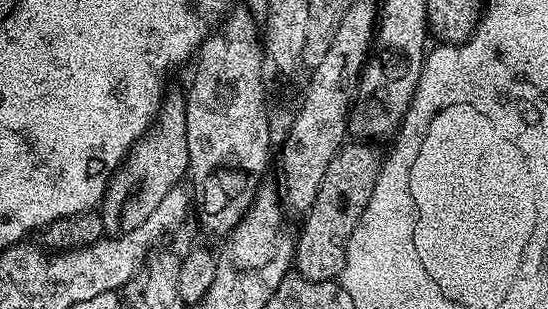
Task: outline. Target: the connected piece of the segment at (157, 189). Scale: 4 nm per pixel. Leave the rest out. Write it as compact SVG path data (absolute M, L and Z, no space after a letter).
M168 92L159 105L159 114L153 118L151 126L139 138L139 142L127 152L127 158L123 164L111 174L101 208L98 210L98 215L103 220L103 232L108 238L124 237L129 235L129 231L137 231L137 227L141 227L141 223L145 223L149 219L149 215L153 215L153 211L157 211L161 199L165 199L165 195L169 195L169 191L173 191L182 182L179 181L182 177L188 176L189 139L185 135L186 110L186 96L182 92Z

